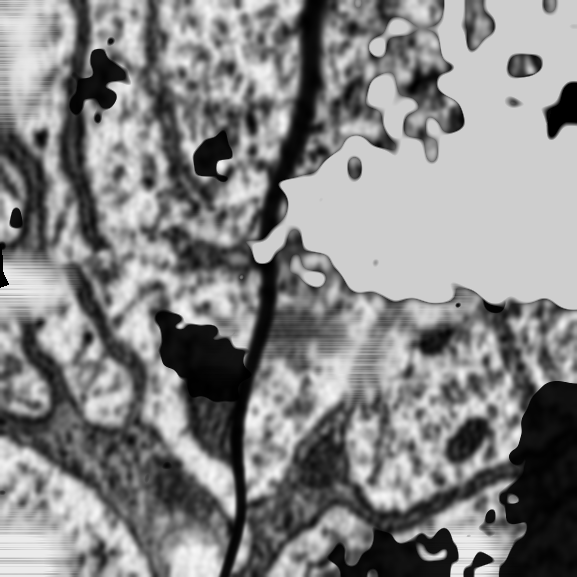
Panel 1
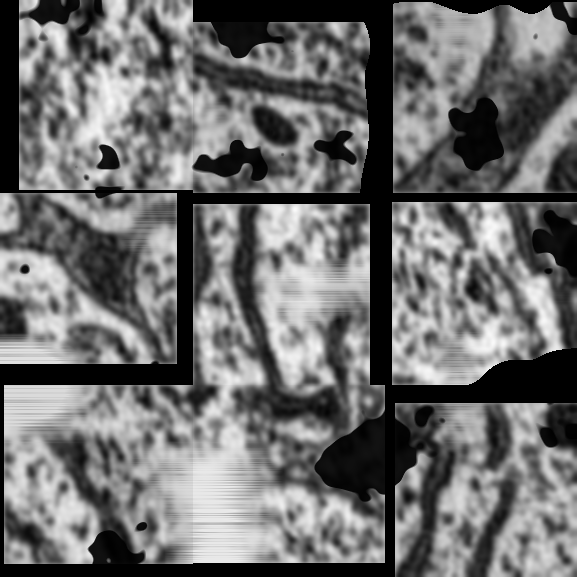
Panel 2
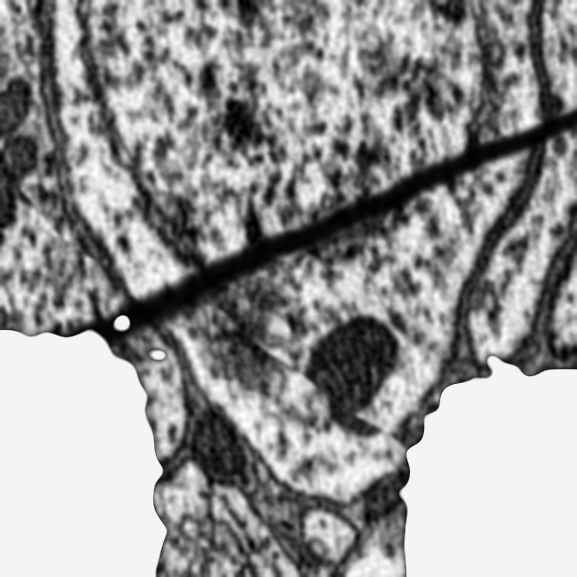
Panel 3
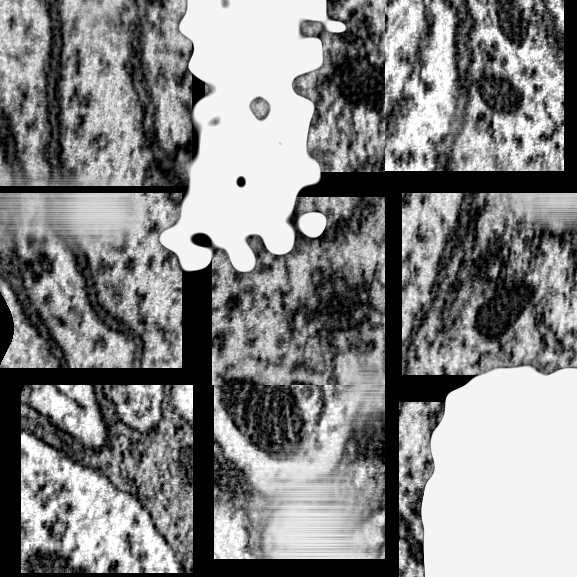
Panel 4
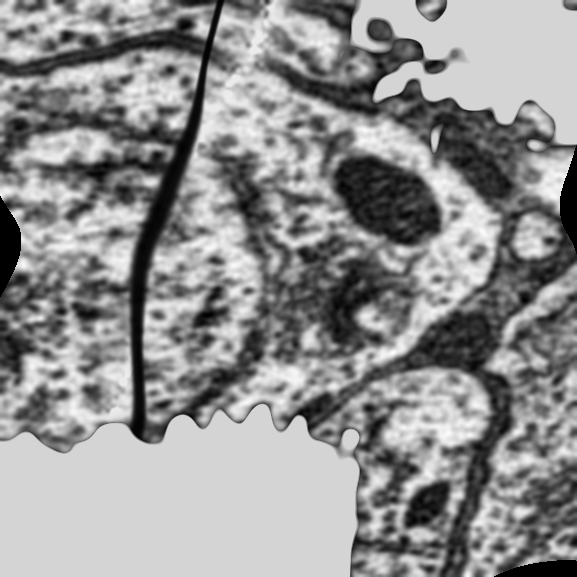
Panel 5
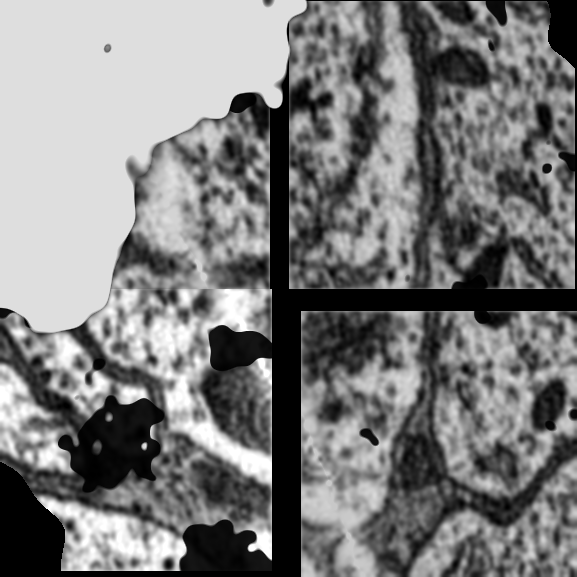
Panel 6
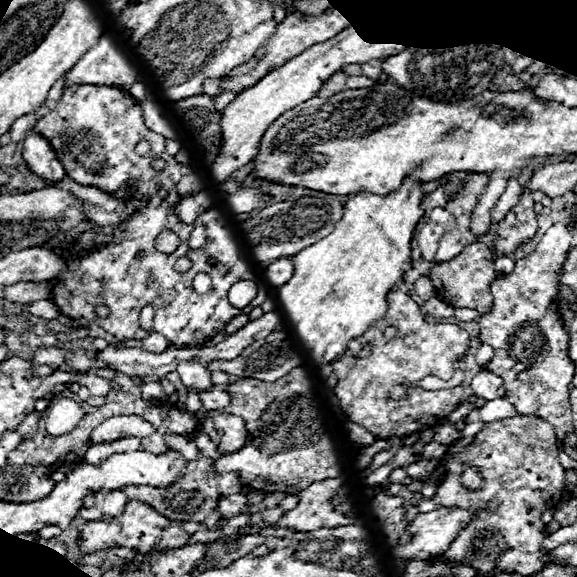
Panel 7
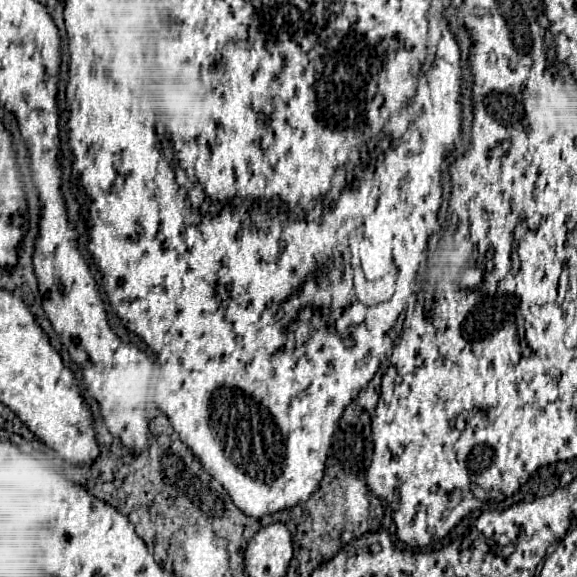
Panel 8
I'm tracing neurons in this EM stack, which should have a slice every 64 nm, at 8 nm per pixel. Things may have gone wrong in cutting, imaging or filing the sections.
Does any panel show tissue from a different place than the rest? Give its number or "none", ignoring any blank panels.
7

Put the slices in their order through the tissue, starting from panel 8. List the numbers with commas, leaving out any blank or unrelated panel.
8, 4, 6, 1, 2, 5, 3

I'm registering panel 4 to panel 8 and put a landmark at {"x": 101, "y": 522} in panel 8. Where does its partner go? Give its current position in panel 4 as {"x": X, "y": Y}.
{"x": 122, "y": 518}

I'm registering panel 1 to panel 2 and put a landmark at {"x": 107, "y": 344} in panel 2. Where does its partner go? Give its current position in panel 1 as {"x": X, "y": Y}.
{"x": 309, "y": 393}

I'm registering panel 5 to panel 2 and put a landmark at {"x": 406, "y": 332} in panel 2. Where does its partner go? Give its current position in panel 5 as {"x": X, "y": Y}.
{"x": 71, "y": 372}

